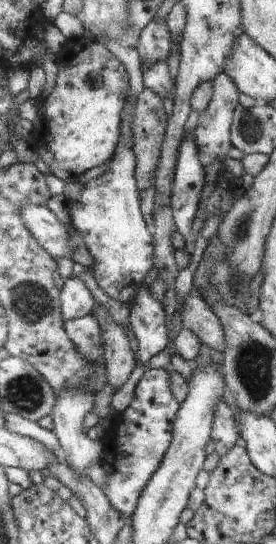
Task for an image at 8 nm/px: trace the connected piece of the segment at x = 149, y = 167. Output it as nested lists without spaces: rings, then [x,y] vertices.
[[[146,86],[137,98],[133,112],[133,150],[135,150],[137,158],[137,188],[139,188],[139,192],[143,192],[154,186],[153,180],[162,156],[162,146],[165,142],[170,116],[165,112],[163,98]]]

